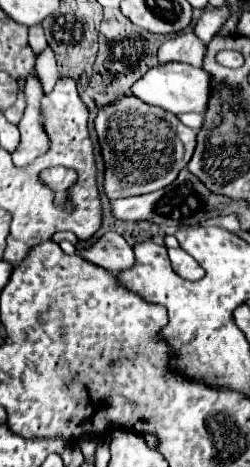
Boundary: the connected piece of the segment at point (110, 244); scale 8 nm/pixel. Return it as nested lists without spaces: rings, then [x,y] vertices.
[[[116,232],[104,234],[94,246],[82,250],[82,256],[86,260],[90,260],[90,262],[110,270],[110,272],[128,270],[128,268],[134,266],[134,252],[132,252],[132,248]]]

